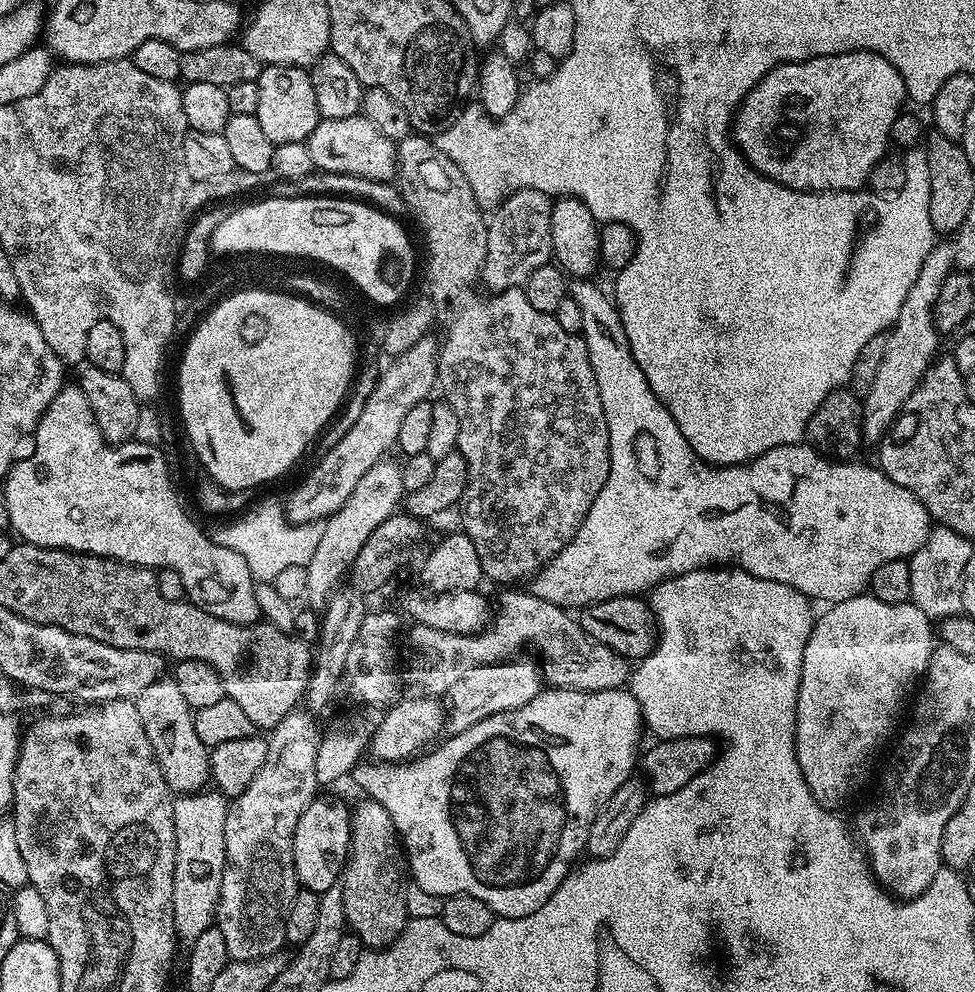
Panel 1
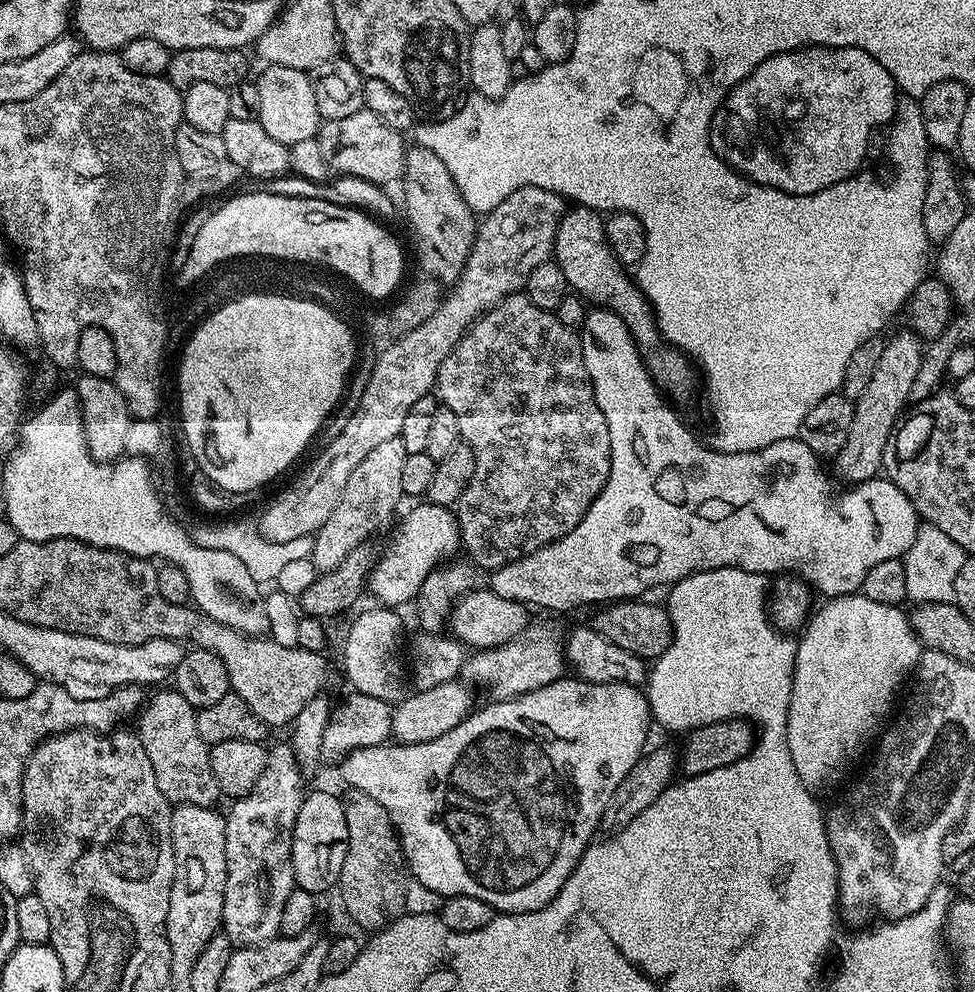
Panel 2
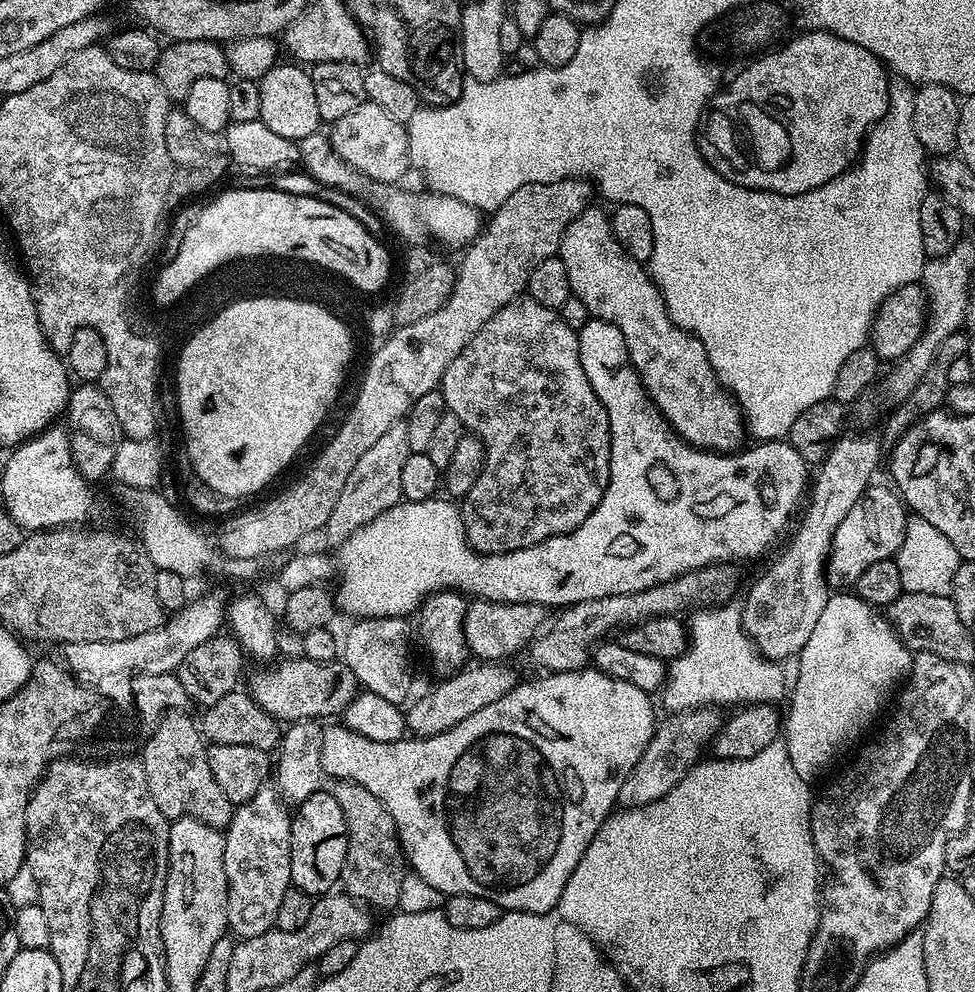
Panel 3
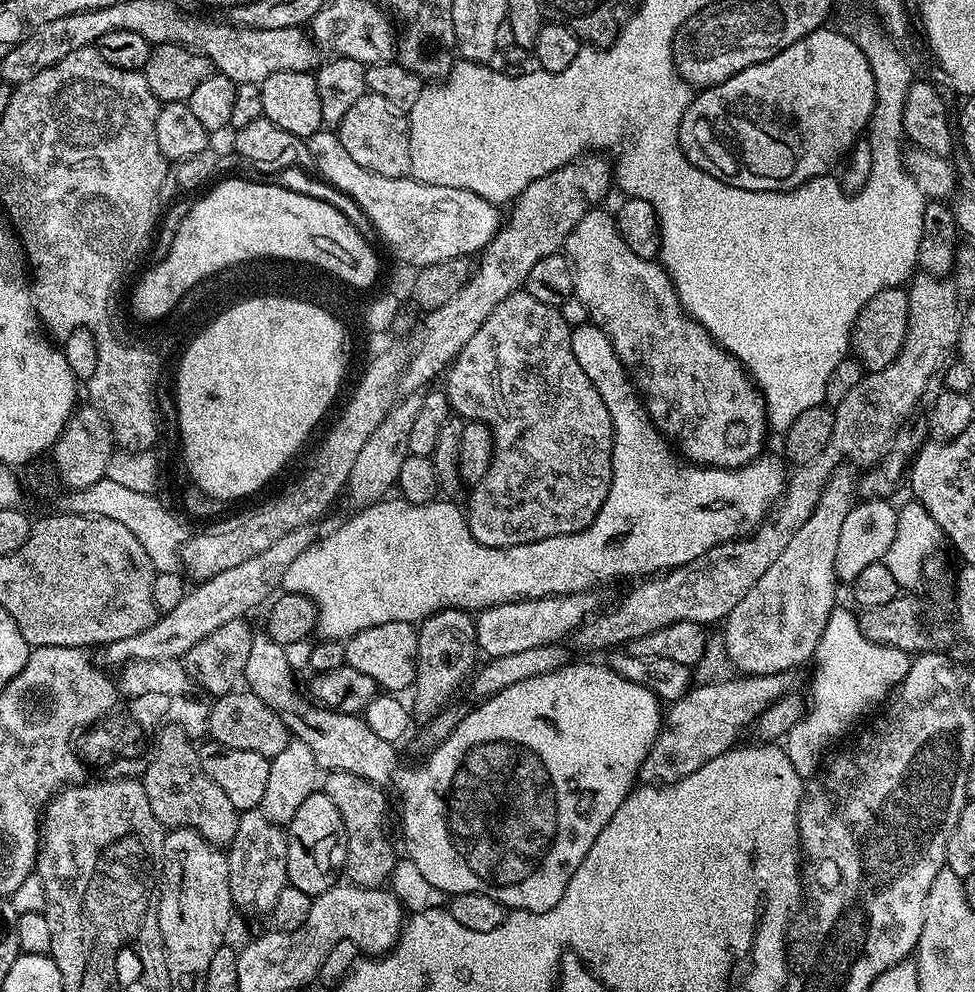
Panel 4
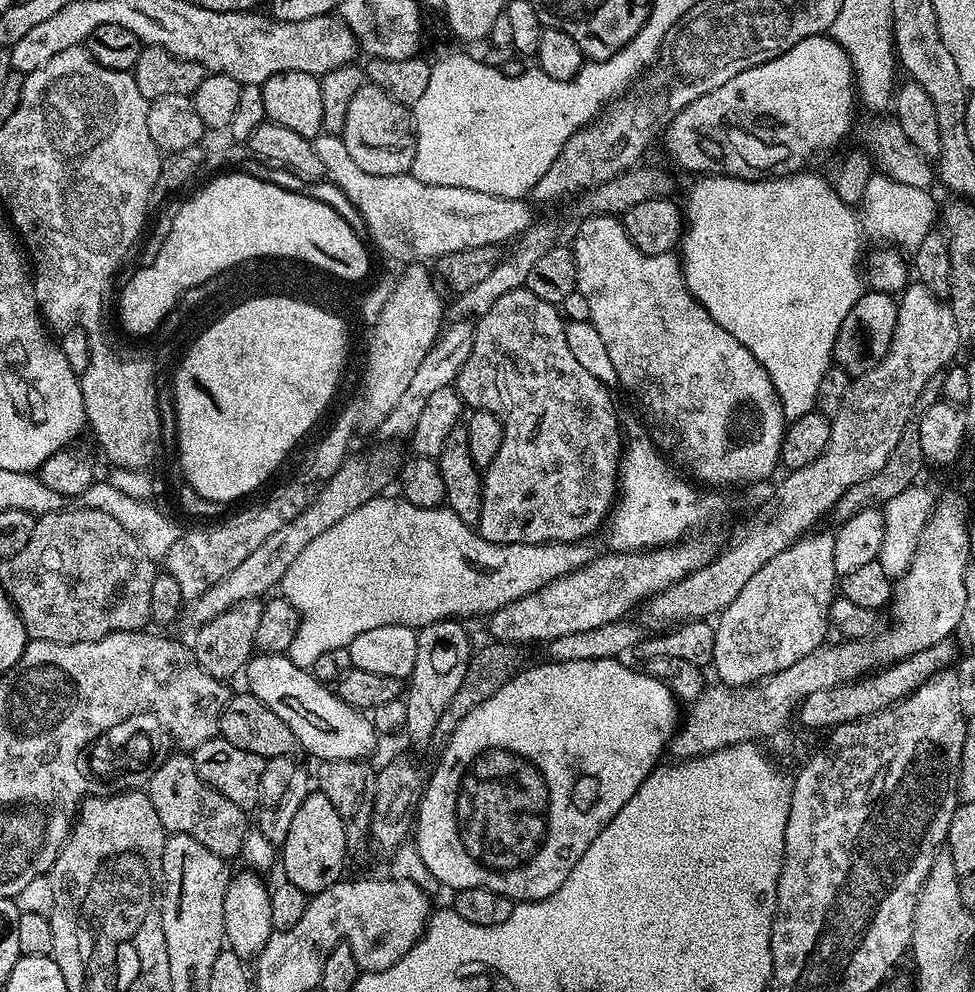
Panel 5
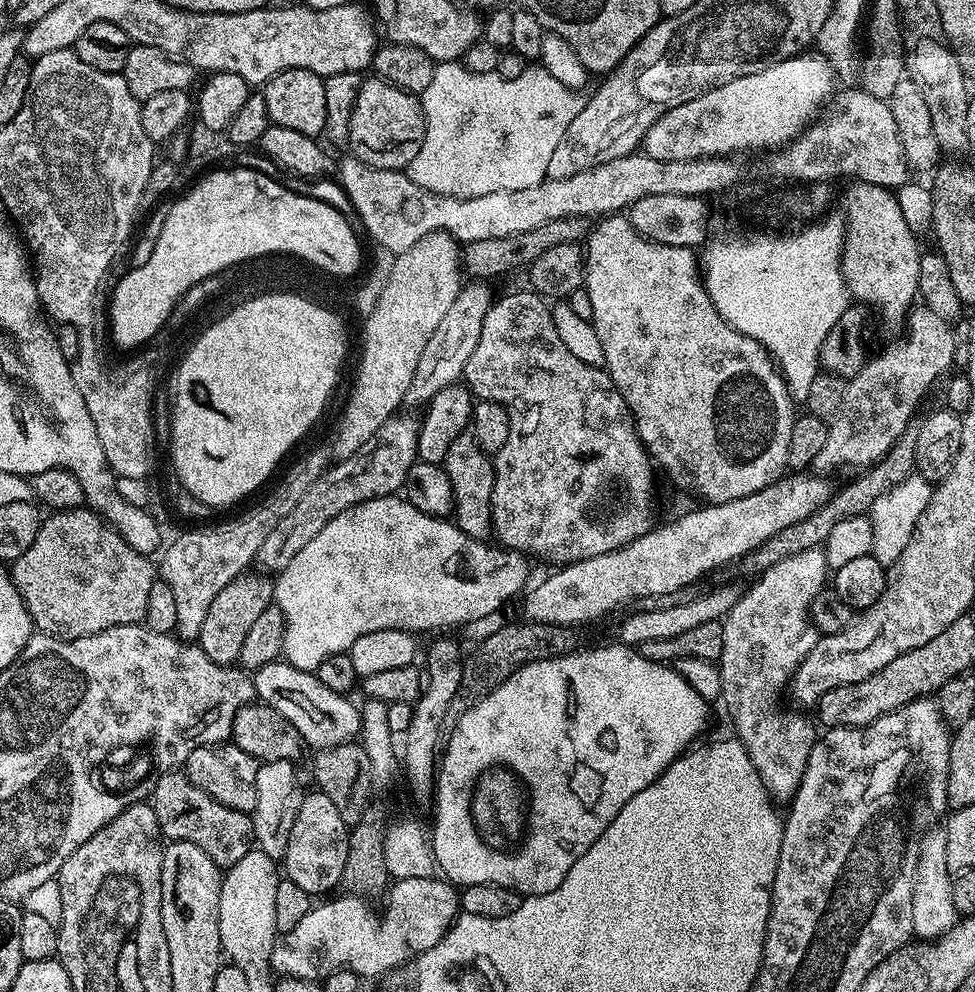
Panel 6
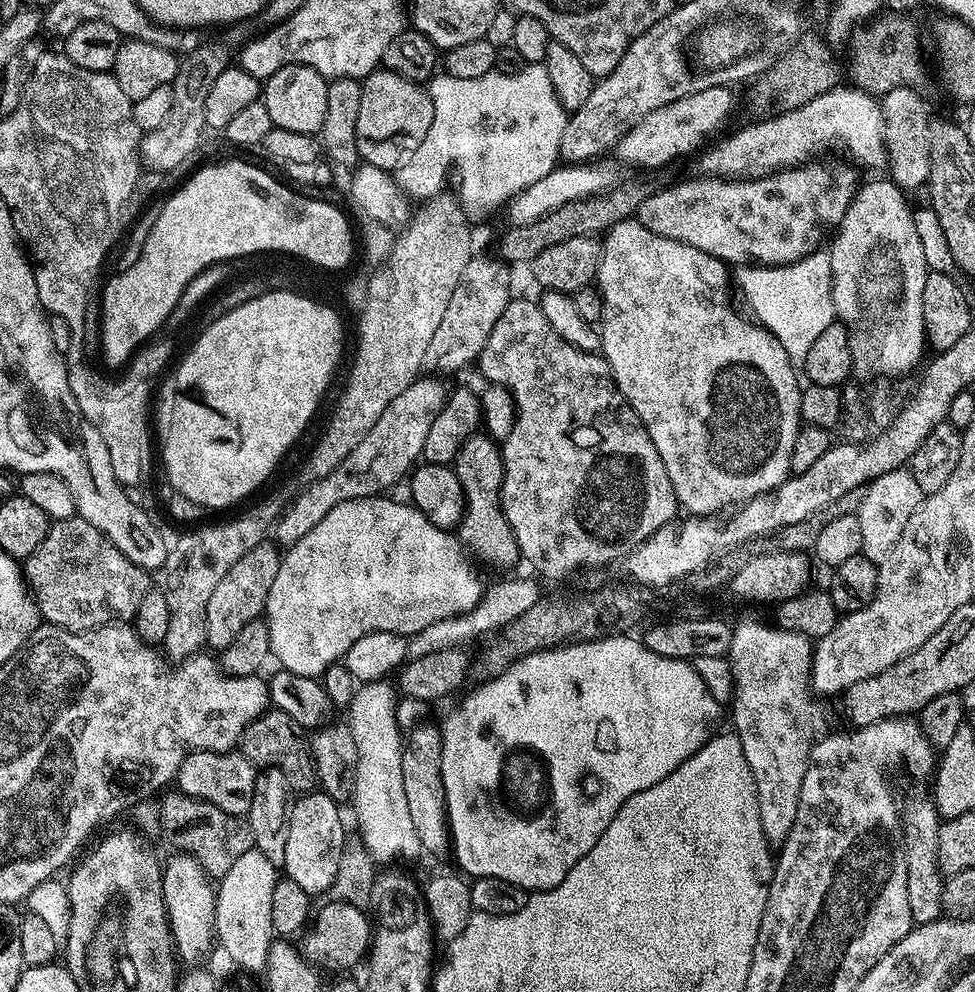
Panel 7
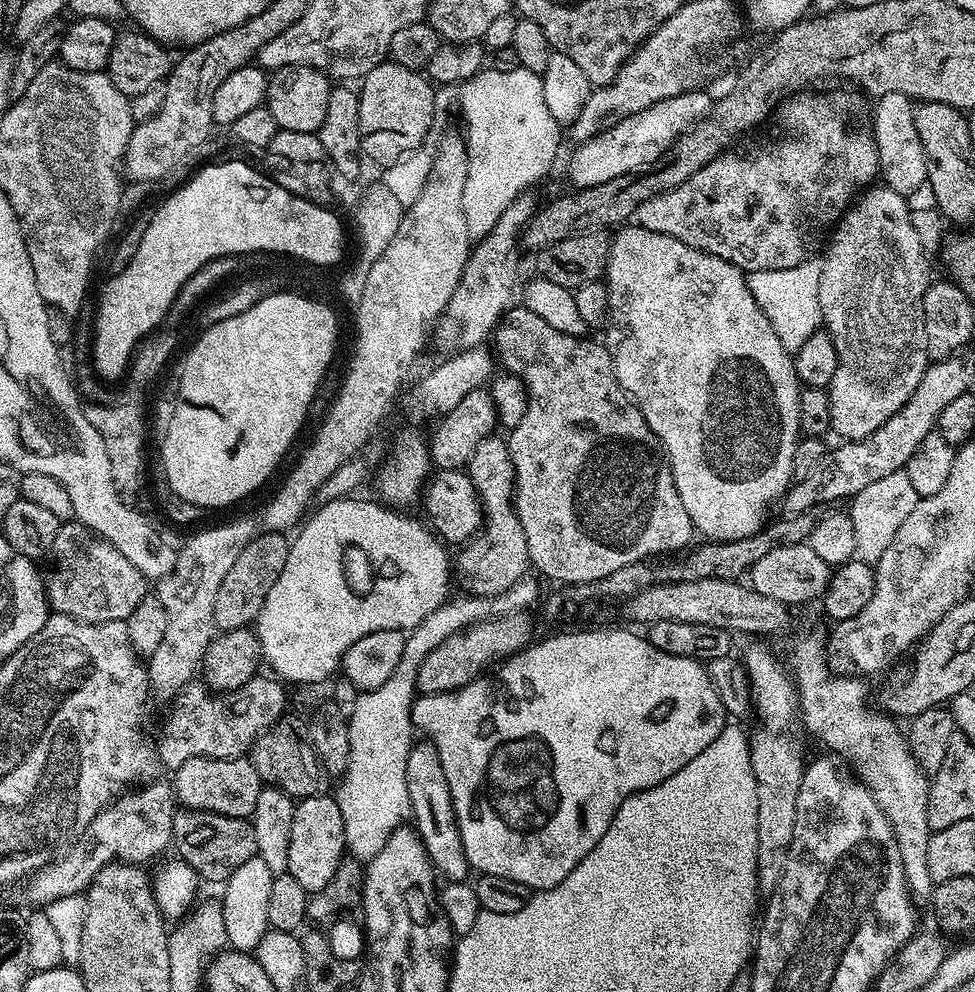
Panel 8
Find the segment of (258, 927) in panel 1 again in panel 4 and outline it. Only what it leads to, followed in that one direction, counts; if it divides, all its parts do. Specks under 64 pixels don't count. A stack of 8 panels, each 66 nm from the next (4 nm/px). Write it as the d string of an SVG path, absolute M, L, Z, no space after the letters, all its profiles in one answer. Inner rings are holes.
M260 810L241 812L238 834L227 845L230 866L230 894L237 909L249 908L252 912L271 913L278 894L289 884L286 870L288 838L281 825L274 824Z

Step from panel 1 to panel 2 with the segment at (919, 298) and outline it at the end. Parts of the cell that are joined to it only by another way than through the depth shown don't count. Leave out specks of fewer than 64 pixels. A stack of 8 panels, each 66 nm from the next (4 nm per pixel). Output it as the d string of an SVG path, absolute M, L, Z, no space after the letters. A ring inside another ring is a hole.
M911 330L900 332L892 341L889 339L885 343L882 358L870 383L854 402L856 409L854 422L850 422L850 438L846 438L846 446L842 446L842 450L834 457L836 472L842 479L847 482L877 479L884 466L884 447L909 407L910 386L918 375L924 350L925 345L920 337Z

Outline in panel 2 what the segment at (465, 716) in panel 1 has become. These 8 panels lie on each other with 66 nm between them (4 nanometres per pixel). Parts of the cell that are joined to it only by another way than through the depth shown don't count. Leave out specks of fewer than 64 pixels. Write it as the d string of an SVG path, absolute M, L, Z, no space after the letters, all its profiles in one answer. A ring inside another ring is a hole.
M532 622L522 630L522 634L502 646L473 651L465 659L462 676L473 685L481 684L488 688L492 695L489 697L509 700L512 696L521 696L561 679L565 675L564 668L566 672L566 644L562 632L560 636L558 629L551 628L548 624Z

